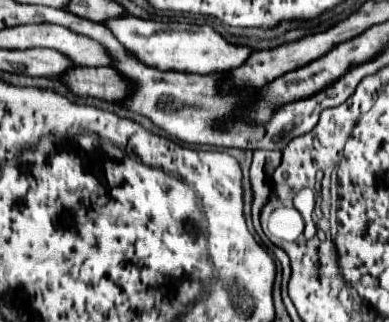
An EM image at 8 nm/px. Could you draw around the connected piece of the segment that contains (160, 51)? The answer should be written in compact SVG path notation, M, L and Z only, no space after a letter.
M124 16L124 18L106 20L106 26L132 54L136 54L148 66L156 66L160 70L178 70L178 72L186 70L198 74L232 70L236 66L242 66L248 60L248 56L254 52L250 46L230 44L220 32L216 32L208 24L158 22L158 20L144 20L136 16Z

